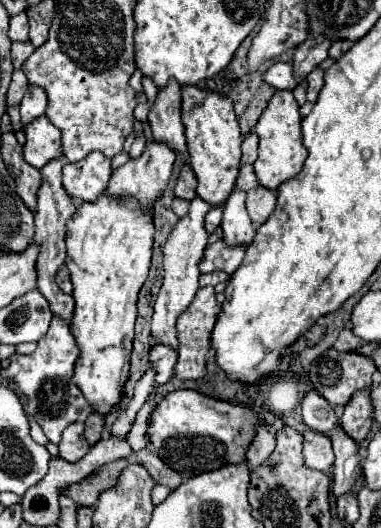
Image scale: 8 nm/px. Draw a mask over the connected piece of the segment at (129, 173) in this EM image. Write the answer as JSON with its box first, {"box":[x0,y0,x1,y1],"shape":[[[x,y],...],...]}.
{"box":[107,140,175,208],"shape":[[[153,140],[151,144],[145,144],[145,150],[139,158],[129,158],[127,164],[113,170],[109,186],[107,186],[107,194],[109,196],[131,196],[131,198],[137,198],[143,206],[151,208],[171,178],[173,162],[175,162],[175,152],[165,142]]]}

